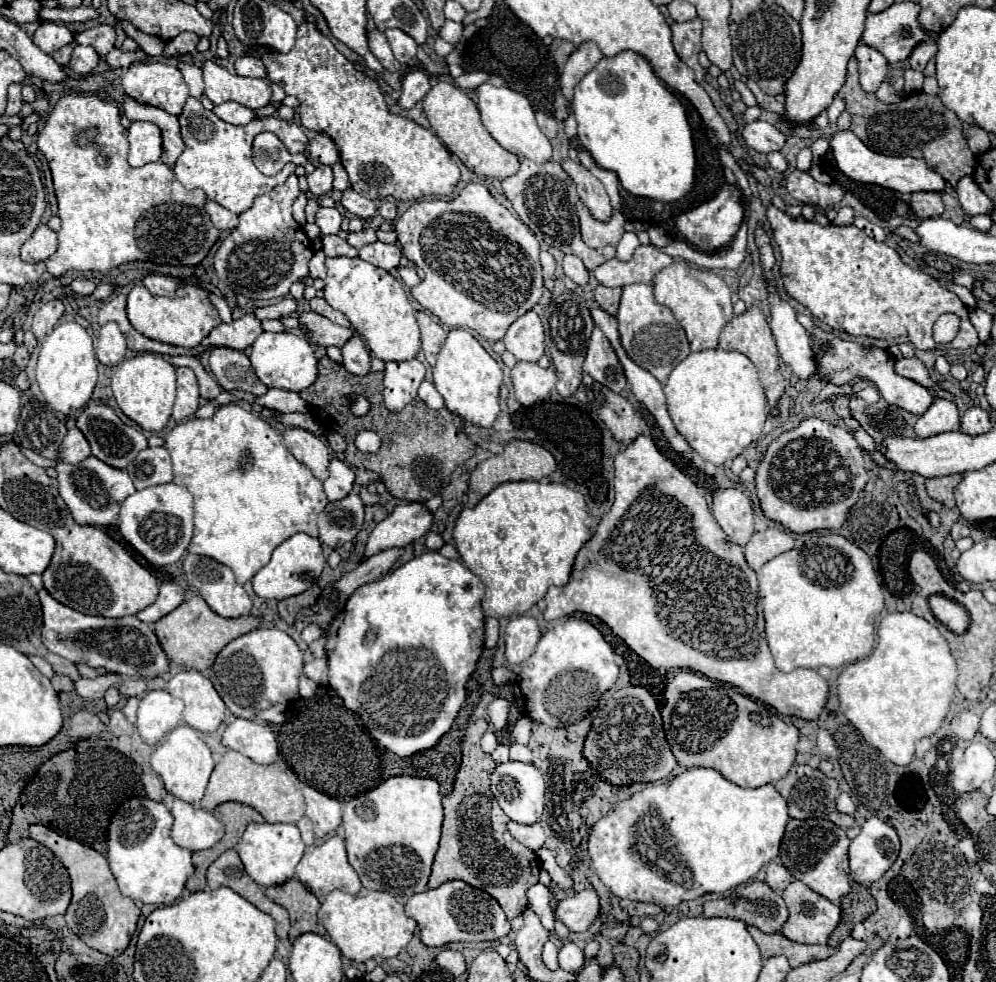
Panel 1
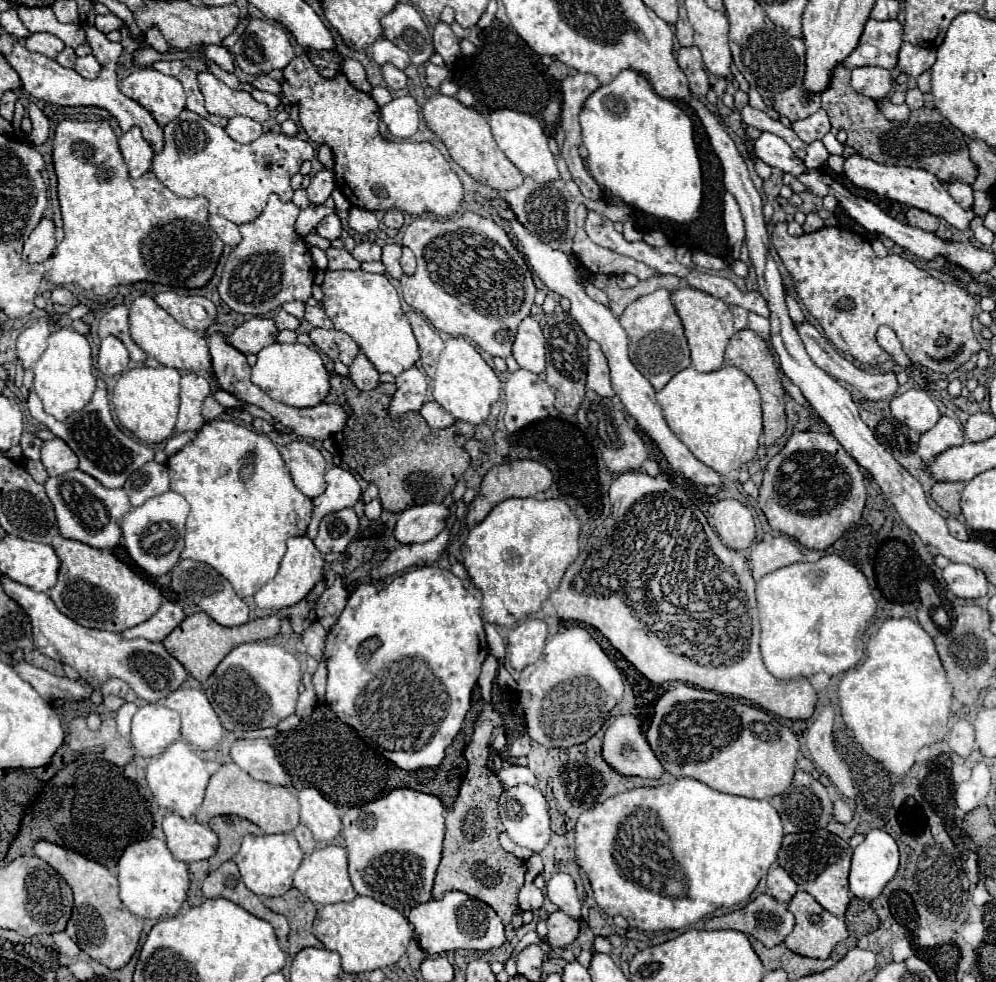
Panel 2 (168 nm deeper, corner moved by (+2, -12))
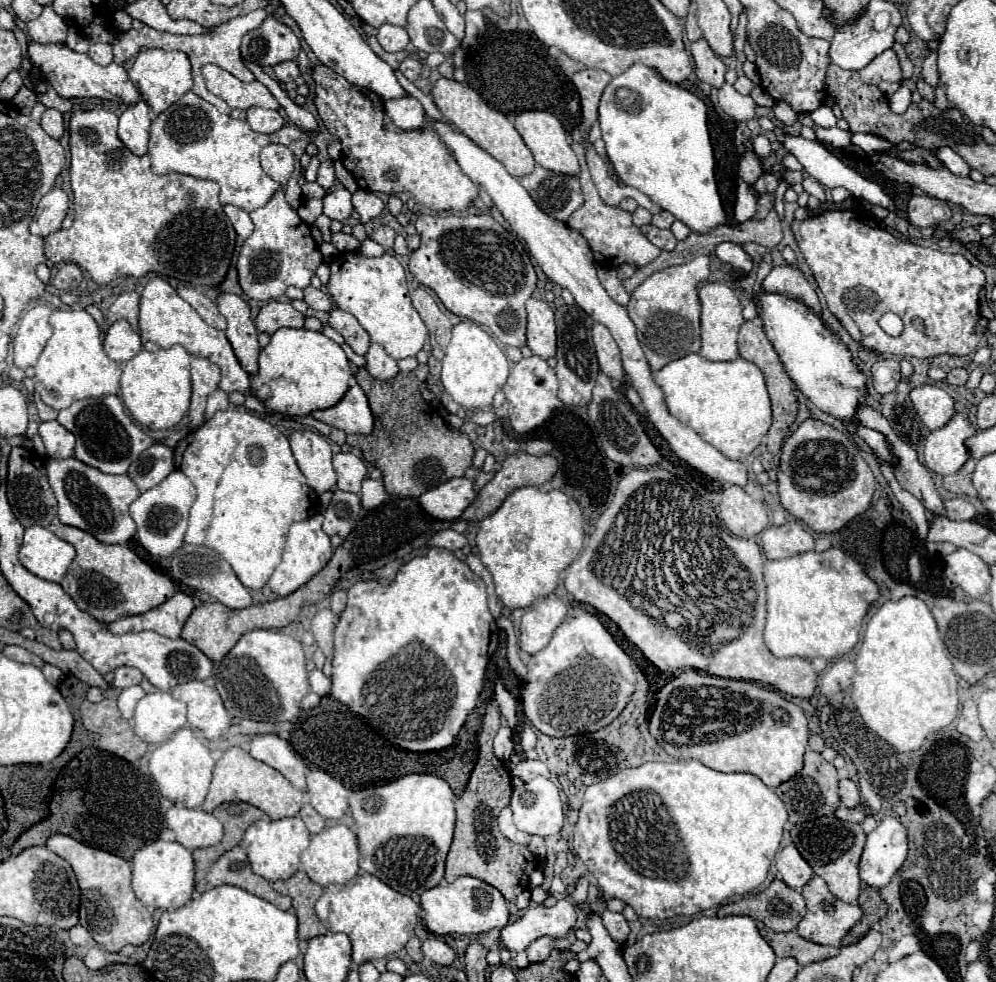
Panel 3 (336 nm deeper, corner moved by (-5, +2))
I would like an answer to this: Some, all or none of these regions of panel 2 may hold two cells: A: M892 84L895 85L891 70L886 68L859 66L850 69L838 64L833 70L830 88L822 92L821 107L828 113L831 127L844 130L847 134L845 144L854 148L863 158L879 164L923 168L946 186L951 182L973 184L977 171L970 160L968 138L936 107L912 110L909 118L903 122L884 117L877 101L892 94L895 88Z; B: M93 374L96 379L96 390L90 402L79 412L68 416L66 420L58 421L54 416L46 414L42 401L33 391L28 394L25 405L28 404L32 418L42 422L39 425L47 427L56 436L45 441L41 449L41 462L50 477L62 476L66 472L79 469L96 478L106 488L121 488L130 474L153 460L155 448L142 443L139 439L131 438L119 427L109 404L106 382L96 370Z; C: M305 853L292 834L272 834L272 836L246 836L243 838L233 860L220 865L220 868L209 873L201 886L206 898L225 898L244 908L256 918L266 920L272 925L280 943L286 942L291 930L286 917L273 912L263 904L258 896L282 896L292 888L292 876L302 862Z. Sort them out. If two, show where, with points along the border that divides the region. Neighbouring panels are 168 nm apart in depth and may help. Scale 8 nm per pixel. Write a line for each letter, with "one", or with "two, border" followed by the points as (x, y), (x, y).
A: two, border (851, 69), (851, 87), (876, 101)
B: two, border (56, 437), (59, 437), (78, 458), (78, 468)
C: two, border (233, 860), (237, 865), (242, 882), (257, 896)

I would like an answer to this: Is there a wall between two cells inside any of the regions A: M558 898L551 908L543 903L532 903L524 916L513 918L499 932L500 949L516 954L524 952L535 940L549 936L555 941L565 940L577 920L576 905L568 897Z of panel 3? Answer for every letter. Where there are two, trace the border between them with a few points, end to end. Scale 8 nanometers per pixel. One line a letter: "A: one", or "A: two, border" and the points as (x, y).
A: one

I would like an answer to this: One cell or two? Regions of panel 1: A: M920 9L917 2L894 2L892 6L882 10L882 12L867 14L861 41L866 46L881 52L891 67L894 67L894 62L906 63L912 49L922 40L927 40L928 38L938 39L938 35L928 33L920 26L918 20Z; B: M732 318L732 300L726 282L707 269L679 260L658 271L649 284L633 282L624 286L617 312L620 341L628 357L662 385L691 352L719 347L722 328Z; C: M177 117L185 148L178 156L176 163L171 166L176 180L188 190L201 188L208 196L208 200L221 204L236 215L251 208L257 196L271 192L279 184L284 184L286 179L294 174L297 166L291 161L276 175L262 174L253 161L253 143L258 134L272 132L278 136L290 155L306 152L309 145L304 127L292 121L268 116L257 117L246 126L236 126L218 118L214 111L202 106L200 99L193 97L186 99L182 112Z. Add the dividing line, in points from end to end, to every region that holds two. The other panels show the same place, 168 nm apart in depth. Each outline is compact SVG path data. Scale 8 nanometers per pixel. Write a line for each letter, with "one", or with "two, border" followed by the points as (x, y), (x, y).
A: one
B: two, border (651, 282), (654, 298), (669, 309), (684, 330), (691, 351)
C: one

